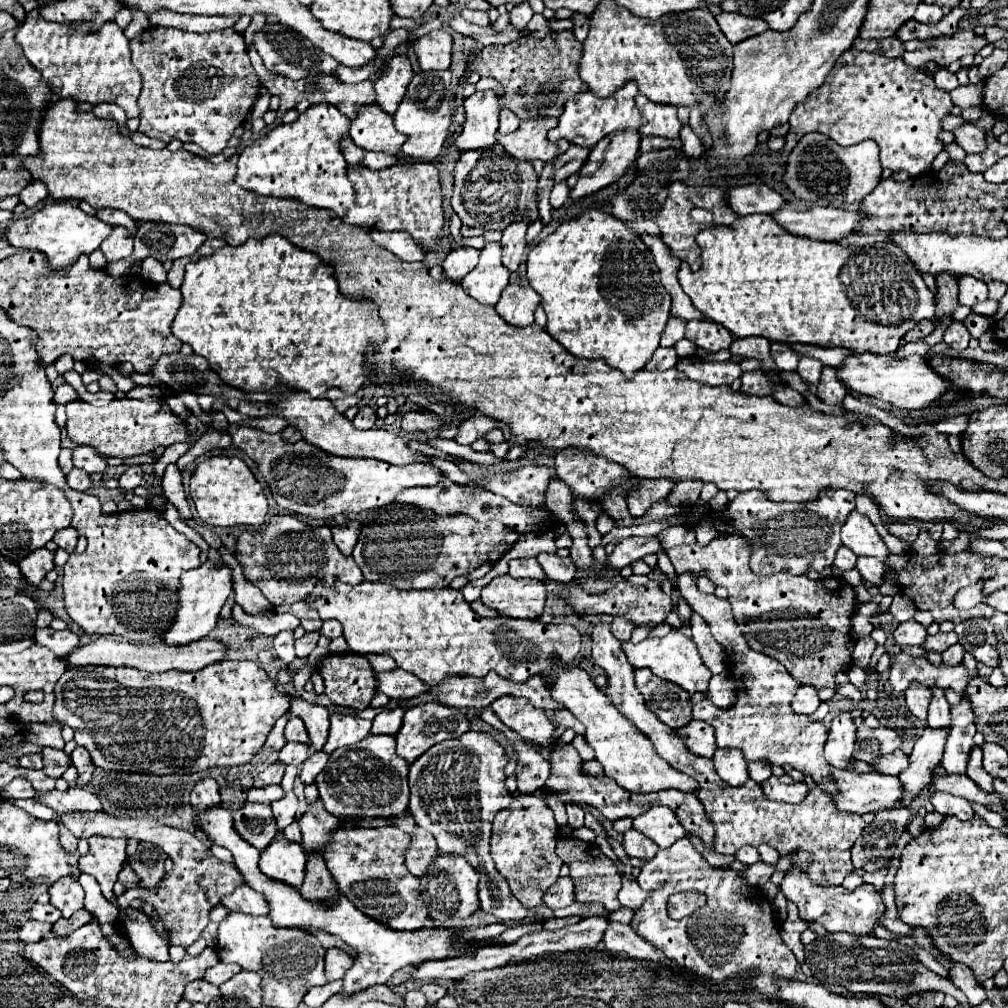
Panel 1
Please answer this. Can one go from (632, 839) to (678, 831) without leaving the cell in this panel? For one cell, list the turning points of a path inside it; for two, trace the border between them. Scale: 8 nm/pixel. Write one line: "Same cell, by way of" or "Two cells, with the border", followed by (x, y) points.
Two cells, with the border (633, 827), (639, 830), (639, 832), (642, 832), (645, 836), (647, 836), (647, 838), (653, 840), (653, 842), (655, 842), (655, 844), (660, 849)

